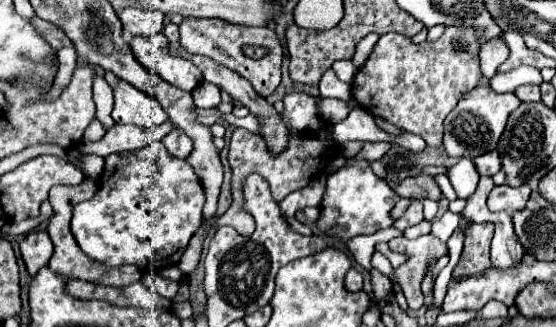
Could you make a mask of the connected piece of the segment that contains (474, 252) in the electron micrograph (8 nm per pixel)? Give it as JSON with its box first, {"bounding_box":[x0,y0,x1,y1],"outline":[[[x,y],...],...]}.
{"bounding_box":[453,225,493,277],"outline":[[[469,225],[465,231],[465,247],[461,259],[453,271],[453,277],[471,277],[479,275],[491,267],[489,247],[493,239],[493,225]]]}

